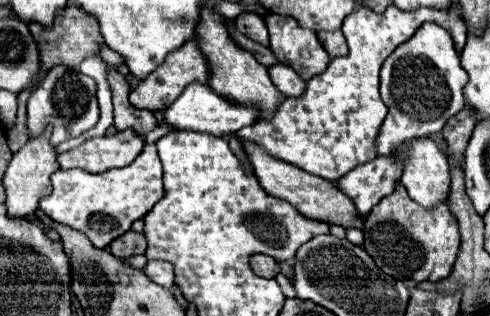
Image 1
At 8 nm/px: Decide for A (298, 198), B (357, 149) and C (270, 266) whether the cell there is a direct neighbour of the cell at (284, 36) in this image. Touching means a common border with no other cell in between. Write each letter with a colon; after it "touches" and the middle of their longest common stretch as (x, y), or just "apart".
A: apart
B: touches (321, 72)
C: apart

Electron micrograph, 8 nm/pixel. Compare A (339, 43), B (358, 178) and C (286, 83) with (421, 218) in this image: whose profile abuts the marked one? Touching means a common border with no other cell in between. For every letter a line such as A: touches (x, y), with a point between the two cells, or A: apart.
A: apart
B: touches (381, 199)
C: apart

